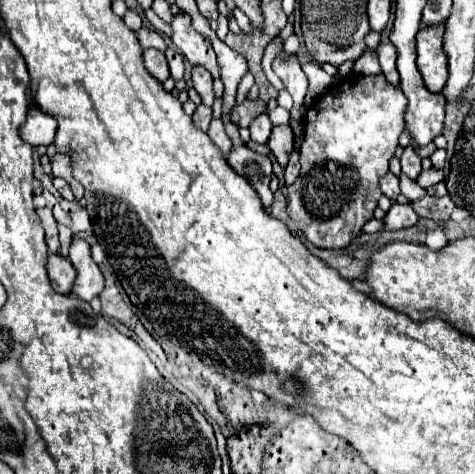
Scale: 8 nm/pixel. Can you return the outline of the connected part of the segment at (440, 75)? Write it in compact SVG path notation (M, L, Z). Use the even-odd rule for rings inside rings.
M444 23L438 27L424 27L418 31L418 71L424 77L424 83L430 91L440 93L448 79L448 63L446 53L442 49Z

